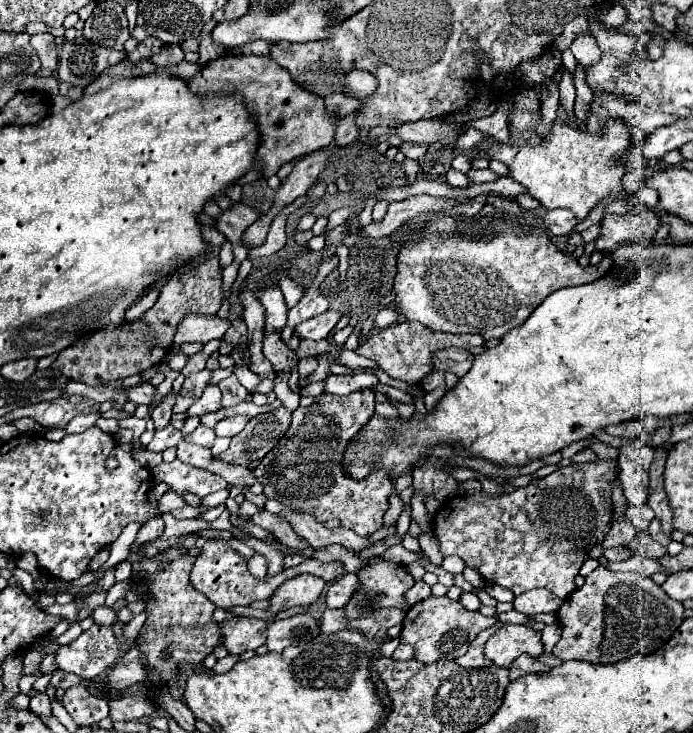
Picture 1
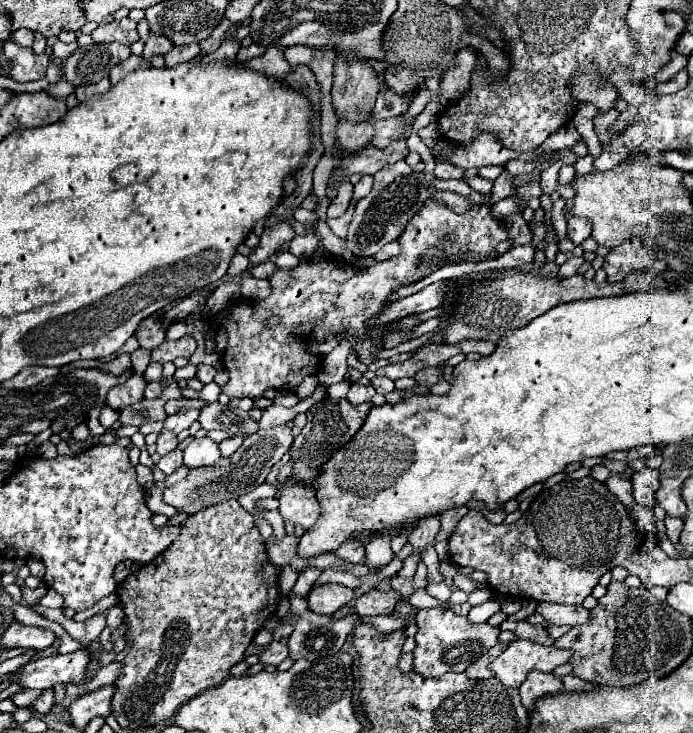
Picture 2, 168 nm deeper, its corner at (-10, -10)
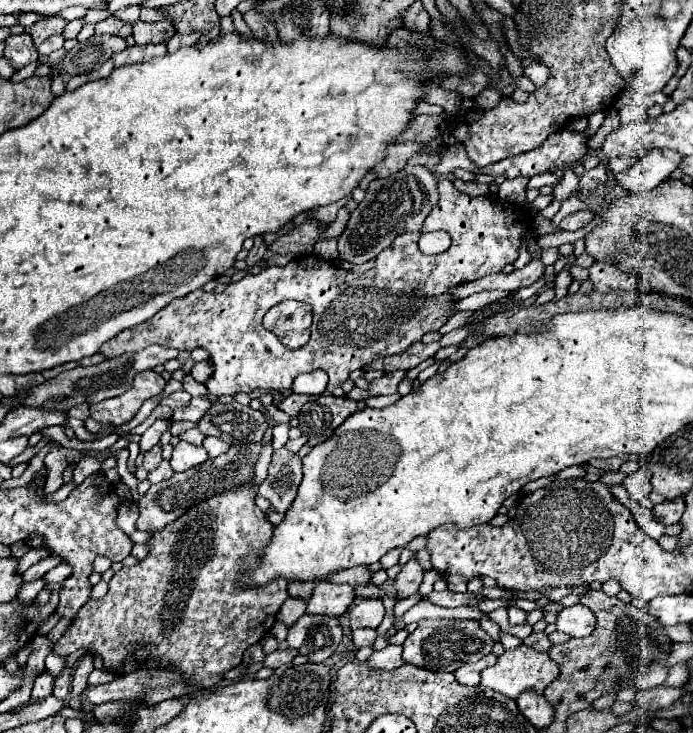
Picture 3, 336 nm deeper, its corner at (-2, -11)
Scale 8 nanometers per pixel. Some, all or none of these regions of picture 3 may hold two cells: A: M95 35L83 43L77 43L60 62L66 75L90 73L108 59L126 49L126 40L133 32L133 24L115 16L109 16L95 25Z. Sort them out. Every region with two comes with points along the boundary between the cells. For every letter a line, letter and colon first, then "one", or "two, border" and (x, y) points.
A: two, border (95, 34), (111, 33), (124, 38)

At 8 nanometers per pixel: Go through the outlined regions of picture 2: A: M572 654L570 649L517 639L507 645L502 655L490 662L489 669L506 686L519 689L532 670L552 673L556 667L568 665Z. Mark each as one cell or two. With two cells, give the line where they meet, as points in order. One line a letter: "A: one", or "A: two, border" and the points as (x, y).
A: one

